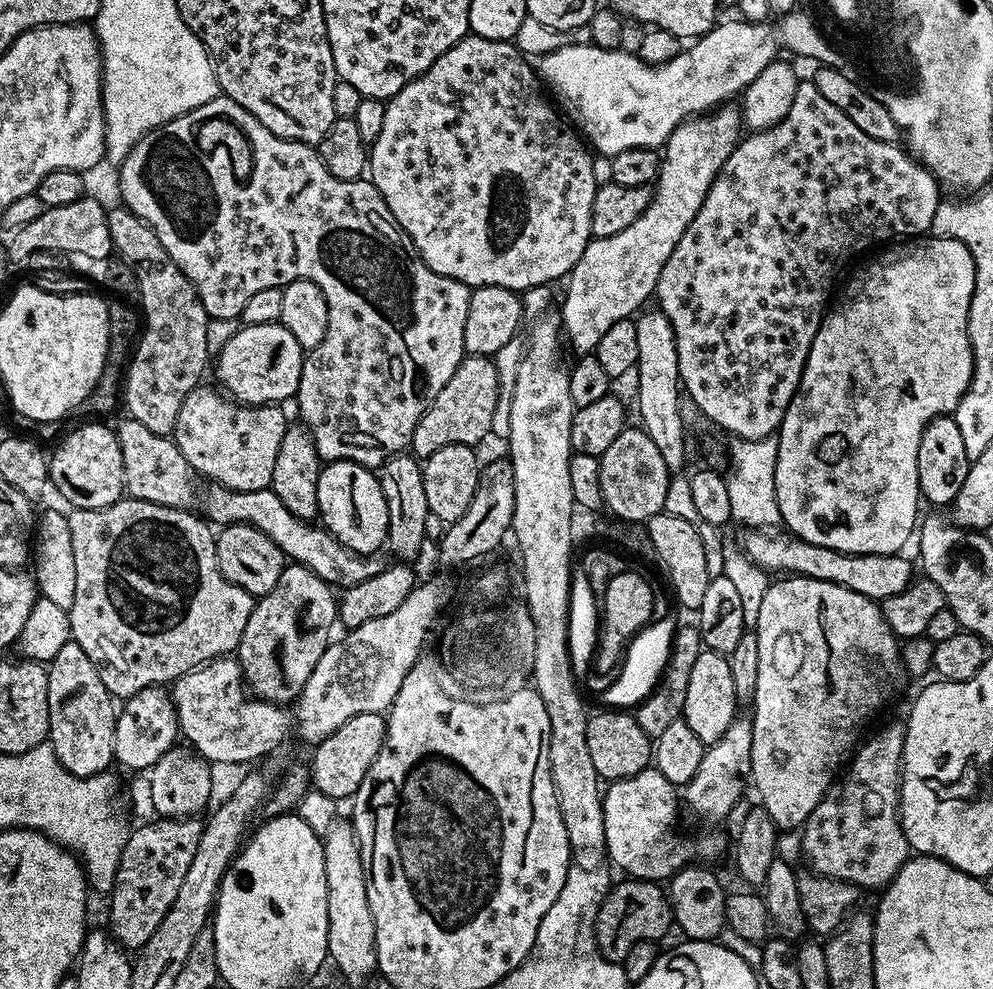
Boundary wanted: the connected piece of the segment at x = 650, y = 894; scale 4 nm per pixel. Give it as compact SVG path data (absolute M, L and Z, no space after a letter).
M624 878L621 879L621 884L611 889L609 891L608 896L606 899L602 902L602 906L598 910L598 918L596 919L596 945L600 947L601 954L604 955L607 960L614 960L617 962L622 962L626 958L626 954L630 954L631 948L634 946L638 946L638 942L646 942L647 940L653 941L653 942L660 942L660 939L663 938L664 935L667 934L668 931L673 931L674 928L674 921L672 918L672 902L668 898L668 893L665 891L663 887L657 881L654 880L633 880L631 878Z

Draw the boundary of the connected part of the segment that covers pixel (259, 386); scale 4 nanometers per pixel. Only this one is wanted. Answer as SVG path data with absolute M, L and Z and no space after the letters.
M246 324L220 349L214 368L216 364L219 387L231 399L241 404L280 404L295 397L305 359L305 349L298 346L294 334L290 334L283 324Z

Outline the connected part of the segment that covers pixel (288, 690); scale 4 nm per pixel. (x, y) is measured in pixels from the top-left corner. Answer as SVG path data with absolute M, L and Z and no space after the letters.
M288 562L285 563L274 590L255 601L250 622L246 622L246 630L240 639L238 659L247 683L259 699L284 706L287 705L287 700L295 701L299 697L310 674L315 670L316 663L333 639L332 623L335 625L338 620L338 596L332 592L335 592L333 585L318 578L318 574L311 572L306 565Z

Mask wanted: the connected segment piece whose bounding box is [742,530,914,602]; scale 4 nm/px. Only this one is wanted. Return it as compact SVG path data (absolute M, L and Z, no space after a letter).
M748 530L744 533L742 551L768 574L795 574L834 582L838 586L846 586L846 590L854 590L854 594L862 594L877 602L900 594L914 579L912 564L904 554L850 554L830 550L826 546L814 546L791 534L771 536L773 533L768 530Z

